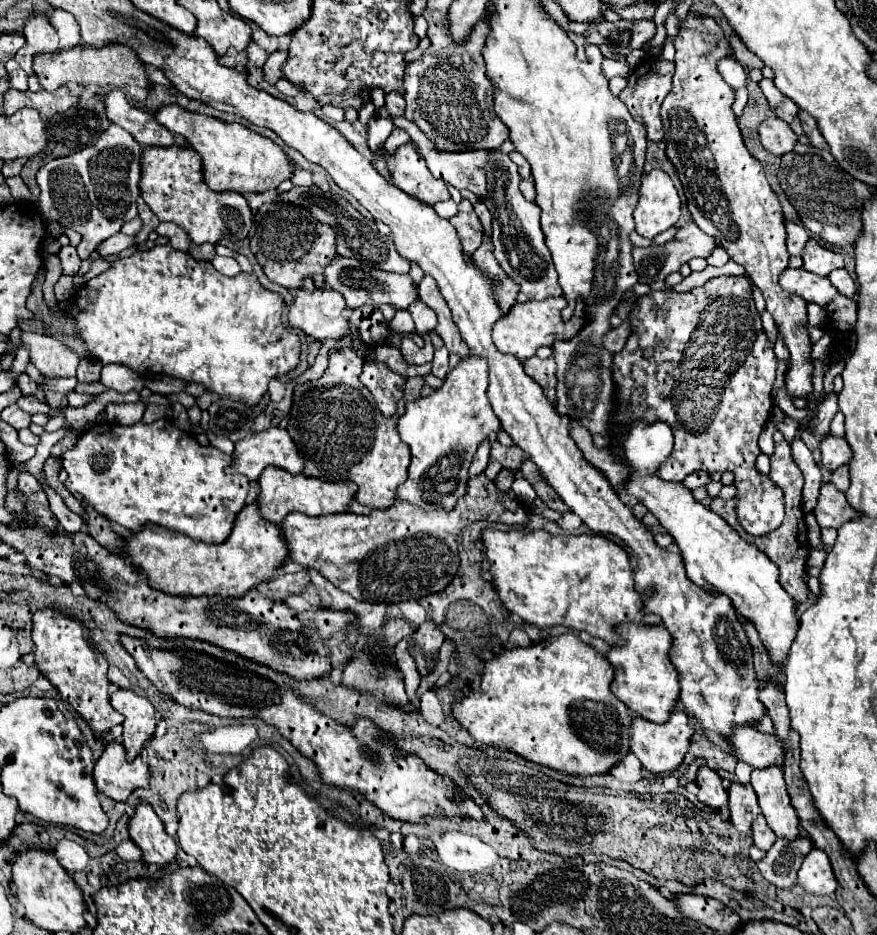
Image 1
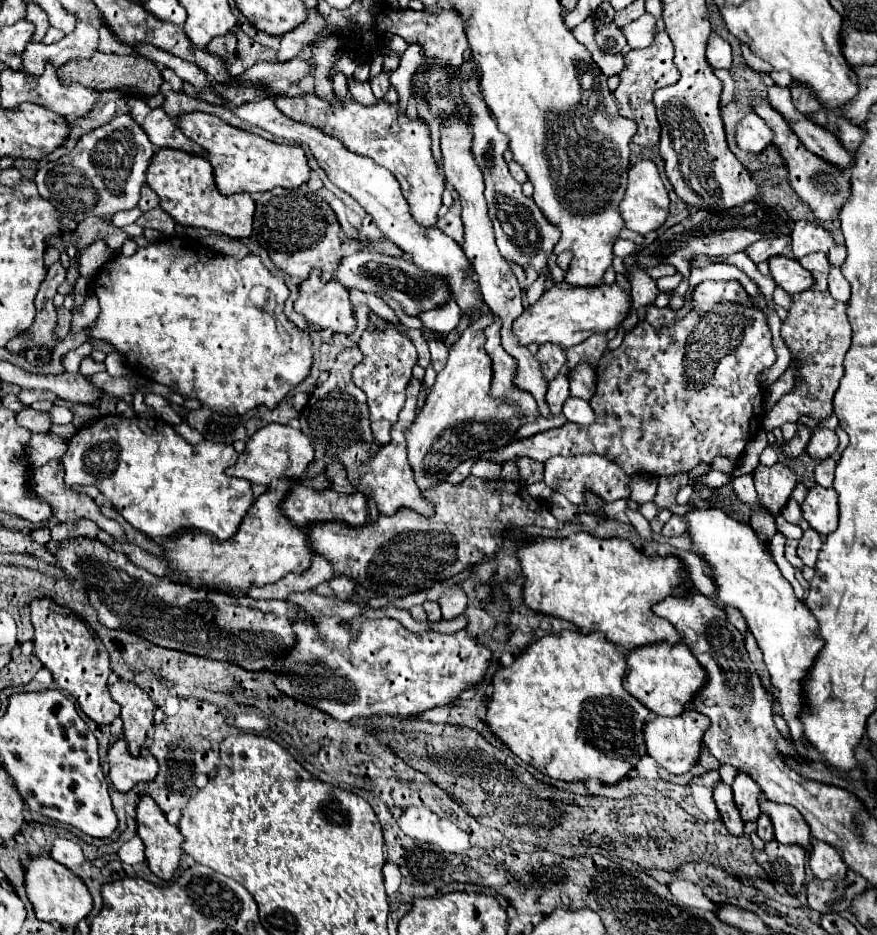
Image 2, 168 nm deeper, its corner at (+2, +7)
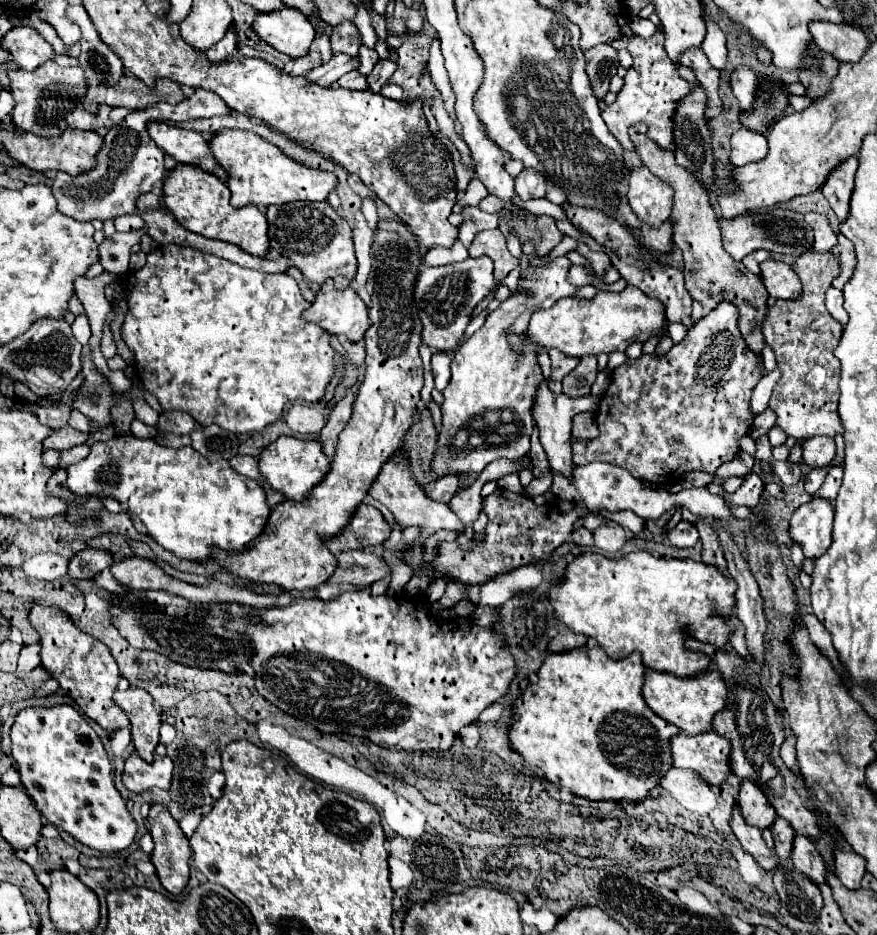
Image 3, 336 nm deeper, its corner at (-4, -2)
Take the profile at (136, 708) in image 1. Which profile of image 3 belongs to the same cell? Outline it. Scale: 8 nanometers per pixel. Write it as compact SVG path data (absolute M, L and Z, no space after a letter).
M127 688L123 692L117 690L113 700L131 720L131 738L137 754L145 762L153 762L153 750L159 744L161 726L161 714L155 710L153 698L141 688Z

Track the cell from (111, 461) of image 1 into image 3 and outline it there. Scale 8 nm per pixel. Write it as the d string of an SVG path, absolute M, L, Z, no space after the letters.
M115 436L107 442L95 442L85 460L67 468L67 486L77 496L97 496L101 500L117 500L125 512L135 514L147 528L149 536L161 544L165 550L171 550L175 556L185 560L203 560L209 558L211 546L221 550L241 550L247 542L261 534L271 508L265 500L265 490L259 482L235 472L229 462L209 462L191 446L169 448L161 446L155 440L129 436Z

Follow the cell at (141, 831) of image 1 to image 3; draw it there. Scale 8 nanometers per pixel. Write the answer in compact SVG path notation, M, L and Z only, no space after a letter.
M153 804L147 820L155 842L151 862L157 876L169 894L179 894L189 882L191 850L187 838L163 804Z

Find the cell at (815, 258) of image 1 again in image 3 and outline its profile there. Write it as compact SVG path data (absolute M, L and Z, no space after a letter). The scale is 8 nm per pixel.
M809 212L809 214L805 214L805 222L815 232L815 242L813 242L813 248L811 248L813 252L829 252L837 244L837 236L831 230L831 226L829 226L825 216Z

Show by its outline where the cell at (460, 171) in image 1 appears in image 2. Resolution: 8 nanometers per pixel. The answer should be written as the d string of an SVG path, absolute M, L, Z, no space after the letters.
M349 77L347 85L349 85L349 93L351 93L353 99L359 99L363 105L375 103L375 95L373 95L373 91L371 91L367 81L357 81L355 77Z

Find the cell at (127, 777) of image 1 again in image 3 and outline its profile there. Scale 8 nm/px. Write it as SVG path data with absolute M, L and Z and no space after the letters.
M131 754L125 760L123 770L123 784L127 790L141 794L151 788L169 790L173 774L173 762L167 756L155 756L155 762L147 764L137 754Z

